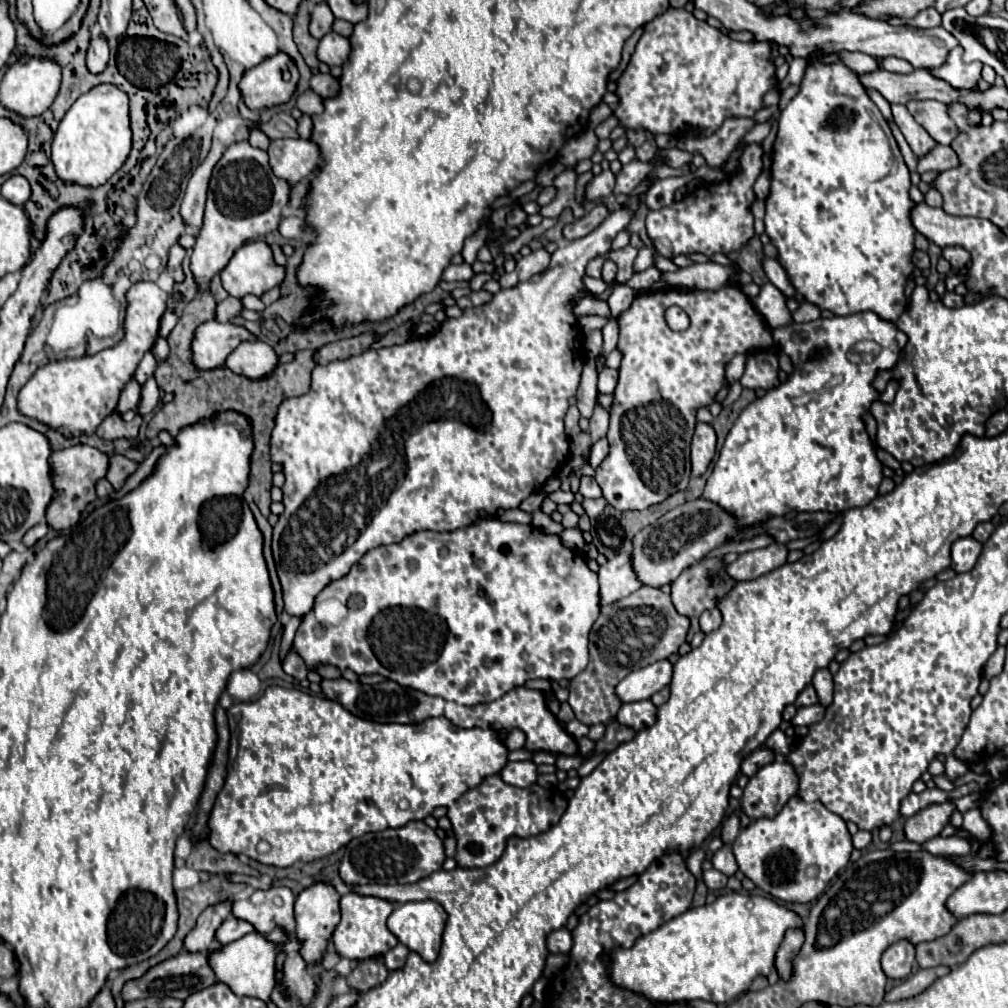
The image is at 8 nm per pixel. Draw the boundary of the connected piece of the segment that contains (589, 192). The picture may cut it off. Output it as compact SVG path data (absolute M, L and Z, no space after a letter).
M602 161L602 171L600 175L594 175L588 183L586 183L586 191L584 191L584 197L586 201L598 201L598 199L604 199L612 193L614 189L614 175L608 167L608 161Z

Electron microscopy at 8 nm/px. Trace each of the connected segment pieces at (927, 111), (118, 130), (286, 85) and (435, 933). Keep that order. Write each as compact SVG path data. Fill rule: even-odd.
M910 101L906 103L912 117L928 131L928 135L940 143L950 145L958 135L960 127L950 117L950 109L940 101Z
M102 83L80 95L66 111L52 141L52 163L58 177L66 183L98 187L106 183L124 165L130 151L132 129L128 95L118 85Z
M278 53L246 71L240 81L240 91L248 109L270 109L290 101L298 79L300 73L294 61L286 53ZM284 71L290 71L290 81L284 81Z
M408 901L394 907L388 917L388 929L424 961L434 961L442 943L446 919L448 913L436 901Z

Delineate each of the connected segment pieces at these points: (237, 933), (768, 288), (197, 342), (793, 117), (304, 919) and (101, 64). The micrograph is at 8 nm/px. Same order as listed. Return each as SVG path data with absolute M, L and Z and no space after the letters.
M230 915L230 917L216 929L216 943L226 945L226 943L230 943L230 941L234 941L234 939L240 939L242 935L246 935L246 933L250 933L250 931L254 931L254 927L250 927L250 923L240 921L240 919L234 919L234 917Z
M766 283L760 289L758 297L752 299L752 305L772 328L784 327L786 323L792 323L792 315L786 307L786 297L772 283Z
M206 321L198 327L194 339L194 363L202 369L218 369L226 357L244 341L258 341L258 337L244 325Z
M824 53L808 57L800 91L778 119L772 187L764 217L766 233L778 247L778 261L790 275L792 285L810 303L834 315L874 311L882 319L896 321L906 309L904 285L912 273L910 255L914 253L916 233L910 223L910 207L914 205L908 197L910 173L897 143L888 143L884 129L874 119L880 111L868 97L860 77L844 63L824 63L822 57Z
M316 881L314 885L306 887L296 897L294 919L296 919L296 931L294 933L302 941L300 955L308 961L308 965L316 965L322 959L326 945L332 937L332 931L334 931L334 927L338 925L338 919L340 919L340 895L334 889L334 885L326 883L326 881Z
M98 35L96 39L90 41L86 65L92 73L100 73L106 69L106 63L108 63L108 41L104 35Z

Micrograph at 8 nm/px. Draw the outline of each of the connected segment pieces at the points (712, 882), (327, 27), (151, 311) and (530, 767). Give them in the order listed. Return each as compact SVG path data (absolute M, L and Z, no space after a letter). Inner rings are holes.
M716 869L704 871L704 883L708 885L708 889L722 889L722 887L726 887L726 881L728 881L728 877Z
M326 1L316 3L316 5L312 7L310 33L312 33L316 39L322 39L326 33L332 31L332 23L334 23L334 15L332 15L328 3L326 3Z
M136 283L128 291L128 309L124 329L126 335L120 345L114 349L100 351L92 357L82 359L64 359L52 361L46 367L40 367L30 383L22 387L18 397L18 409L34 417L64 435L92 435L96 427L108 417L118 403L122 387L132 379L142 355L150 351L158 337L160 317L166 311L166 293L156 283Z
M514 761L514 763L508 763L500 777L514 785L514 787L530 787L536 783L536 777L538 777L538 771L536 771L536 763L534 761Z

